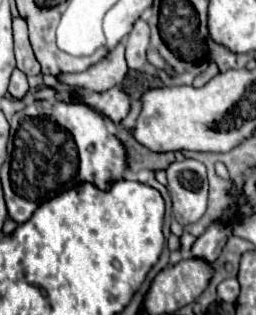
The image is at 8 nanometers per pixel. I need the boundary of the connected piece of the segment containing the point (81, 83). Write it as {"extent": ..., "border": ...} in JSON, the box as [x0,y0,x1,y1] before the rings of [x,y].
{"extent":[56,43,128,93],"border":[[[118,43],[114,47],[114,51],[110,51],[102,61],[88,67],[86,71],[62,73],[56,79],[68,87],[102,93],[102,91],[108,91],[108,89],[120,85],[122,79],[126,77],[126,73],[128,73],[128,67],[126,67],[126,59],[124,59],[124,45]]]}

